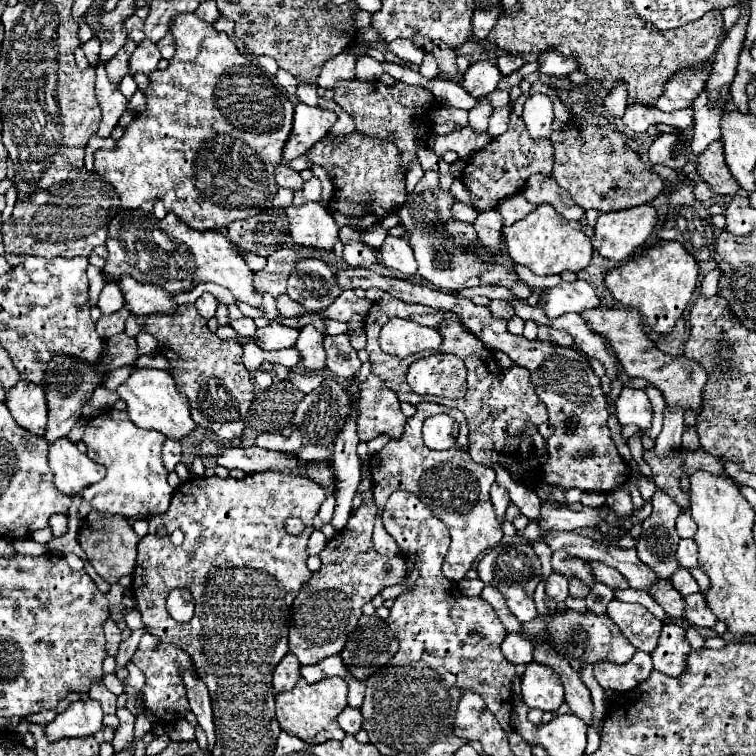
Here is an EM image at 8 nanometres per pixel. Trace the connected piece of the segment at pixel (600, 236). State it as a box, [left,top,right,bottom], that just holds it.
[596,205,656,261]

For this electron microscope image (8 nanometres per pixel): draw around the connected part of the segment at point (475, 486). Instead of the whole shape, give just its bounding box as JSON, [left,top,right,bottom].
[370,403,504,581]

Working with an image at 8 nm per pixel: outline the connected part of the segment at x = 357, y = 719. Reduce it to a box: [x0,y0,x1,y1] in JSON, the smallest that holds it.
[338,707,362,735]

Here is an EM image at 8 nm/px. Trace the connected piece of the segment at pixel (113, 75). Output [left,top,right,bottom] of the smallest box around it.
[106,39,136,85]

